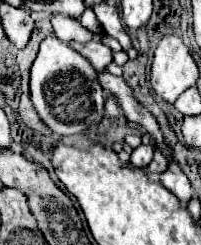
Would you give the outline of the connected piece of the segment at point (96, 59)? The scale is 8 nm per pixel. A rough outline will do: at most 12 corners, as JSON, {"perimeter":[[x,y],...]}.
{"perimeter":[[98,37],[70,43],[98,73],[112,63],[110,51]]}

